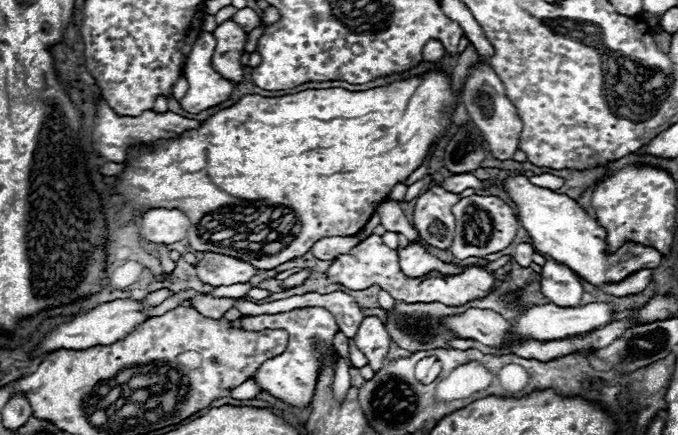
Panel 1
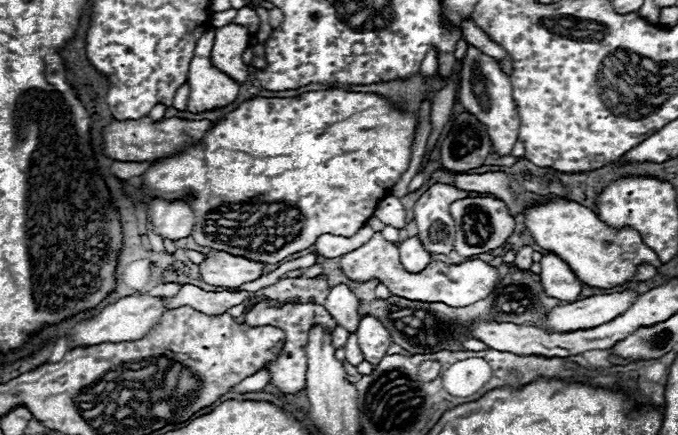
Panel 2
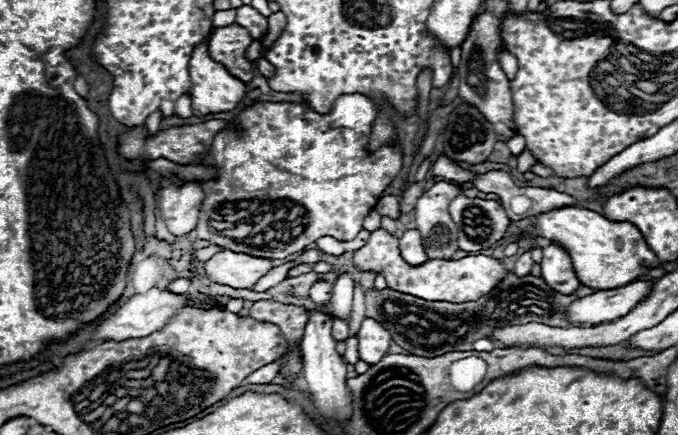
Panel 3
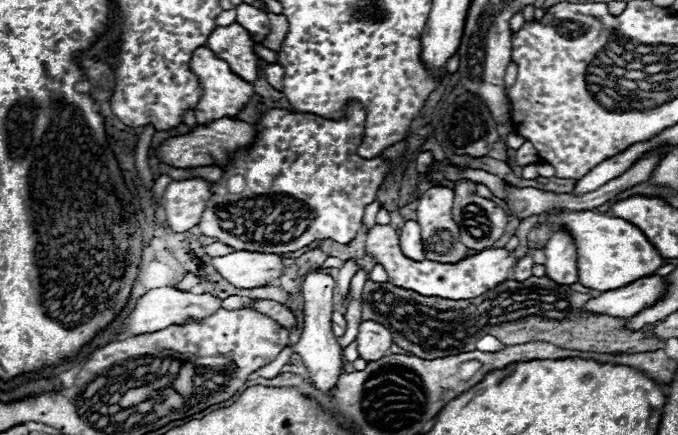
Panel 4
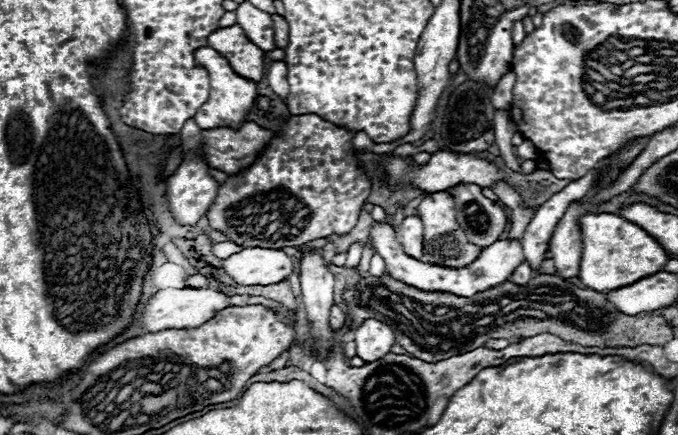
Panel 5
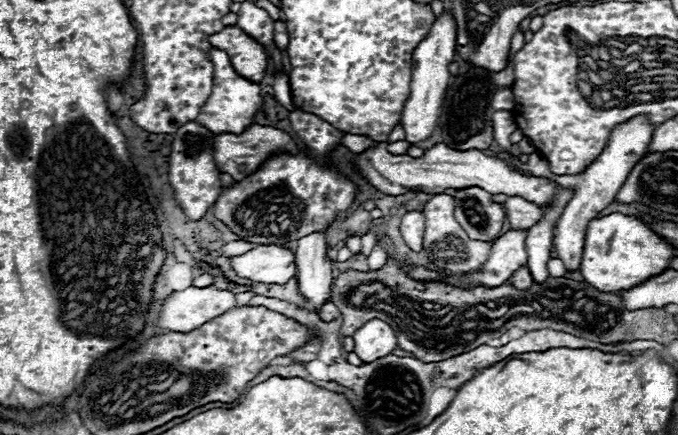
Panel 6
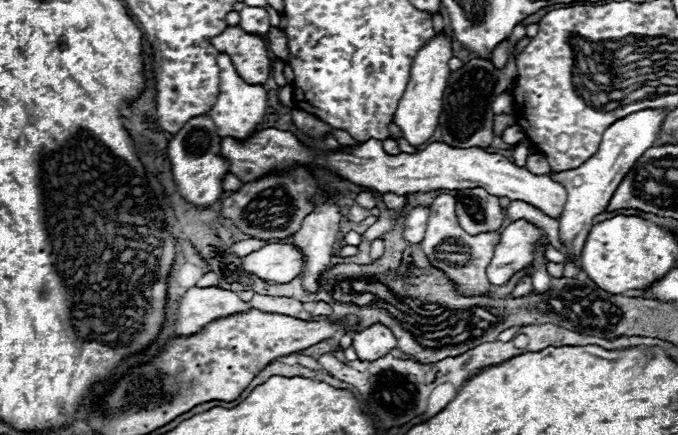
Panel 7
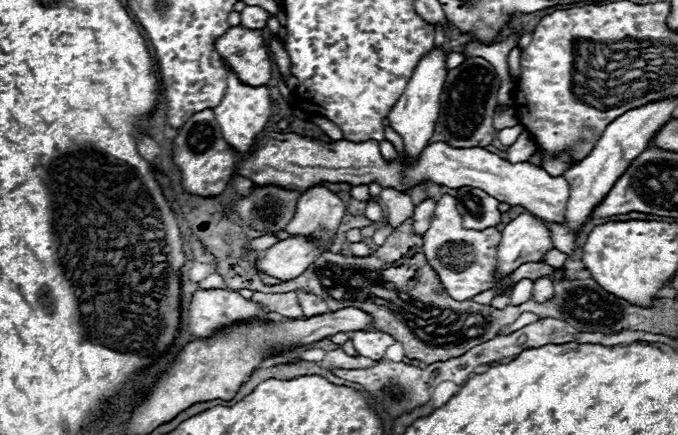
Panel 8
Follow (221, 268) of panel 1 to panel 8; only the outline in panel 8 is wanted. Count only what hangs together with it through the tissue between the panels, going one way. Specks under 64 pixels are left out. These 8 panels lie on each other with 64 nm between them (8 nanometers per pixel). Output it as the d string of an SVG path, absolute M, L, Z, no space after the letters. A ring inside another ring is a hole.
M292 236L260 252L254 258L254 268L272 278L288 282L300 276L316 260L318 254L320 250L316 248L316 244L306 242L304 238Z

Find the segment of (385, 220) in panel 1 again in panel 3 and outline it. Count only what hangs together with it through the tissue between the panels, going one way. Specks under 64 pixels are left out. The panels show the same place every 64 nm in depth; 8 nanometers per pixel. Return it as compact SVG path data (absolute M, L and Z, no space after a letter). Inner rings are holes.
M382 196L376 204L376 210L380 216L388 216L392 220L400 218L400 202L396 196Z

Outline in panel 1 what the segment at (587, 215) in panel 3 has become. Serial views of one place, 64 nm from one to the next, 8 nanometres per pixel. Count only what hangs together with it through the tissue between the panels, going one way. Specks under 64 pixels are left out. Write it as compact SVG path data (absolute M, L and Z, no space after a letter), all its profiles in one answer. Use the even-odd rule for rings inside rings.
M510 174L502 188L516 204L516 216L528 236L532 238L532 246L550 258L554 258L560 264L566 264L572 268L578 276L582 276L586 282L598 286L604 282L620 282L626 276L644 270L644 268L656 268L660 266L662 254L654 248L646 248L642 244L626 242L616 254L606 256L606 230L592 220L572 198L552 192L548 188L534 186L524 174Z

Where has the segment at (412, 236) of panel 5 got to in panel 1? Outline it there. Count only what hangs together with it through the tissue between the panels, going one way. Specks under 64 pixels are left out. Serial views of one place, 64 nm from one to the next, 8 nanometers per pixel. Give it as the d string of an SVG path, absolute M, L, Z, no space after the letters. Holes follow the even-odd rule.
M406 246L398 250L398 260L400 260L400 268L406 276L410 278L420 278L426 276L428 272L440 272L442 276L446 274L460 274L464 272L468 266L472 264L444 264L438 258L430 256L422 246Z

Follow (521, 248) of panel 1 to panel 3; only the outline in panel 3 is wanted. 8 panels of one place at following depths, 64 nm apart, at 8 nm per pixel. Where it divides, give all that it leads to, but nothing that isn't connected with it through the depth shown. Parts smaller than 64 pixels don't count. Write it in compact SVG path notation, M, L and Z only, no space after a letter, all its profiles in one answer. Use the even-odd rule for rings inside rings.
M524 252L518 260L516 260L516 268L512 270L516 276L526 276L526 274L530 274L530 268L532 268L532 256L530 256L530 252Z

